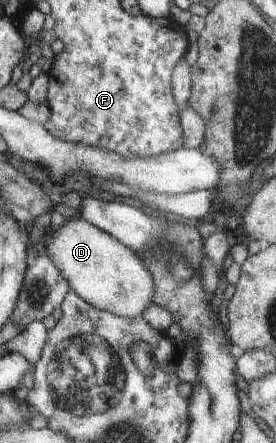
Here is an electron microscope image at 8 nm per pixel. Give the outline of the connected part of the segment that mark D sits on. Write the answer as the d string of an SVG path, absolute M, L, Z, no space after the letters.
M78 215L69 222L65 221L58 230L49 230L39 252L51 258L55 268L68 281L69 289L97 310L121 317L135 317L151 304L155 284L141 258Z

